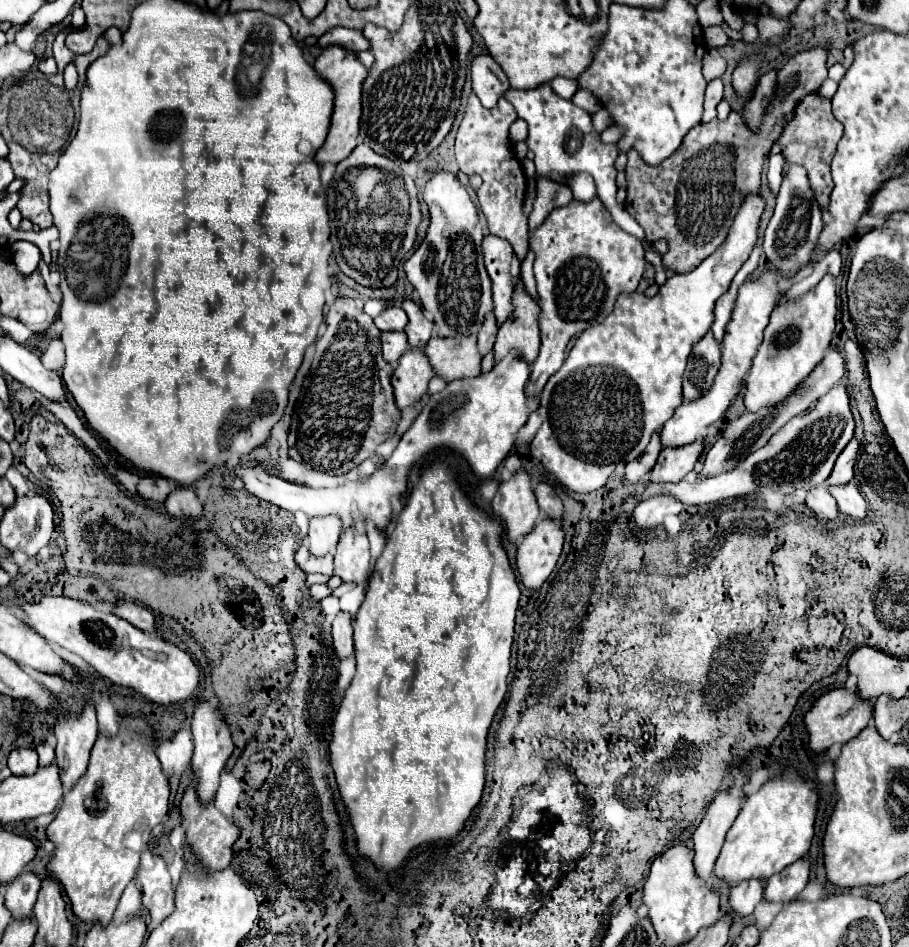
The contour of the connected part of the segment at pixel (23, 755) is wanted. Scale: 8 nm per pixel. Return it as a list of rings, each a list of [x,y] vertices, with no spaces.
[[[16,748],[8,756],[8,768],[16,776],[30,776],[38,770],[38,754],[36,750],[28,748]]]

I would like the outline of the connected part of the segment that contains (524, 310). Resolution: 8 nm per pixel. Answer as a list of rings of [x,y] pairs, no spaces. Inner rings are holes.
[[[518,284],[514,294],[514,314],[500,326],[494,342],[494,362],[500,362],[510,350],[532,364],[540,350],[540,308]]]

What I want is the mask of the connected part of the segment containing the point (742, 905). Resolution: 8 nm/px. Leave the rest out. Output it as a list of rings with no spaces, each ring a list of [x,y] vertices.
[[[786,772],[784,776],[766,782],[756,794],[746,798],[744,808],[726,834],[726,842],[714,866],[714,876],[734,886],[728,898],[734,914],[750,916],[762,900],[762,882],[766,882],[772,874],[782,872],[788,864],[808,852],[814,836],[816,804],[818,792],[814,784],[806,782],[798,772]]]

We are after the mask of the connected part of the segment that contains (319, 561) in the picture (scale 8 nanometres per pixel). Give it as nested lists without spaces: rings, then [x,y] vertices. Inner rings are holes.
[[[302,544],[300,550],[296,552],[296,564],[302,568],[302,572],[306,574],[324,574],[324,576],[332,576],[332,556],[324,556],[324,558],[314,558],[310,556],[308,548]]]

